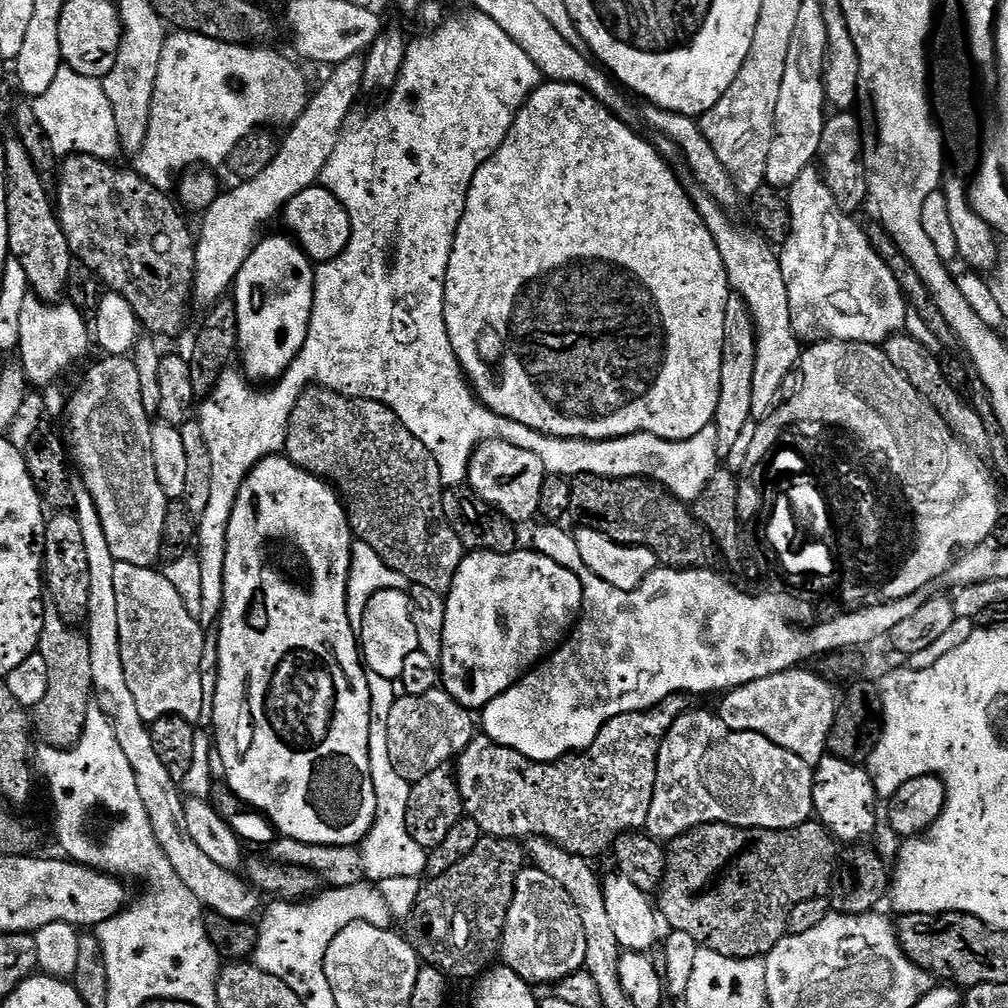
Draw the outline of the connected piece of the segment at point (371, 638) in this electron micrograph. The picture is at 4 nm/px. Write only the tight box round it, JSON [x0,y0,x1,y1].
[358,588,420,682]

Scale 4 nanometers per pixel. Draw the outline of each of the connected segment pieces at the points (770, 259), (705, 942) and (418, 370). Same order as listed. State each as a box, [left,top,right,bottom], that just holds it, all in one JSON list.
[[691,188,802,422],[658,822,838,960],[198,10,718,514]]

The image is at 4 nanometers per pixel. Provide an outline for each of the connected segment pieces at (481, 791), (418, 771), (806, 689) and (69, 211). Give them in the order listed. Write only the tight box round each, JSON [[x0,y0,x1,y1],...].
[[458,694,689,858],[388,690,458,782],[720,668,838,766],[54,156,197,337]]

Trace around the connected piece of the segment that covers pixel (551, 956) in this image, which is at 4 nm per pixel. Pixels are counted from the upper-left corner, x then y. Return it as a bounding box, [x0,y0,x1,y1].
[499,866,586,986]

